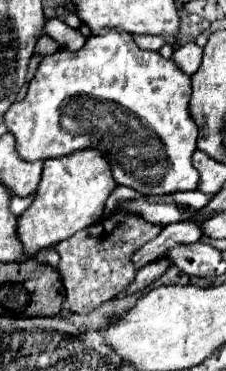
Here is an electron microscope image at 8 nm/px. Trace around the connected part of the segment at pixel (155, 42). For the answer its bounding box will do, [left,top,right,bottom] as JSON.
[134,35,166,51]

